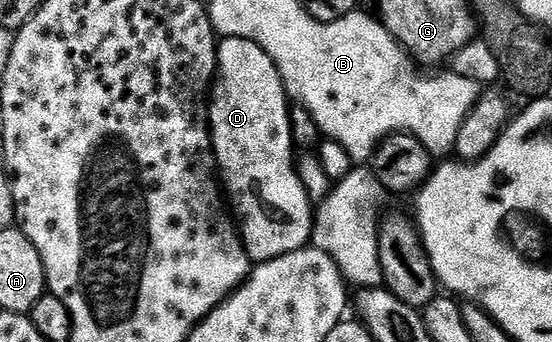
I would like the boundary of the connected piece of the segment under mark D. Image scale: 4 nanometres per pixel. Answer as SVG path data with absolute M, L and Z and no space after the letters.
M223 38L216 51L216 68L218 76L210 93L210 128L218 173L223 188L230 194L230 205L235 216L244 217L244 222L239 222L238 232L248 252L249 262L273 261L305 248L312 239L314 220L314 204L297 173L297 162L294 157L292 159L294 144L289 117L290 98L270 55L266 55L266 51L262 51L262 47L250 39Z

